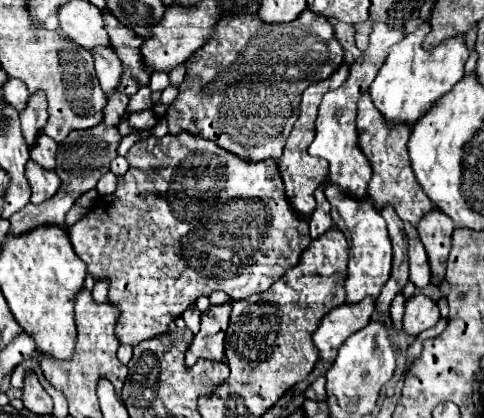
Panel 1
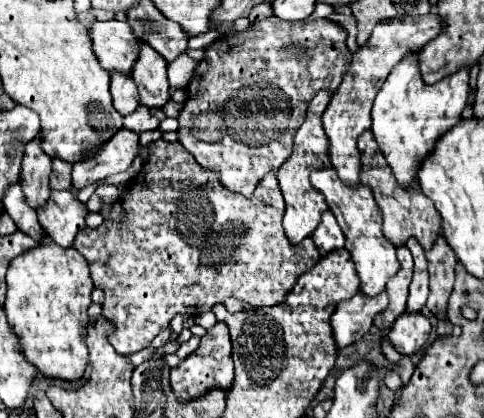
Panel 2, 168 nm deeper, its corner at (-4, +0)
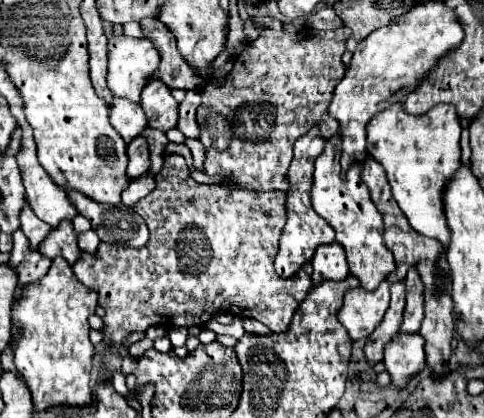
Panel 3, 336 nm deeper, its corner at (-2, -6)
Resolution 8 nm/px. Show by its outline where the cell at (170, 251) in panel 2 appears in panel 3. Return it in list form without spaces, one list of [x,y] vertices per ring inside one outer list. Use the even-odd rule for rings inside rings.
[[[166,153],[161,175],[156,176],[156,188],[146,198],[136,202],[134,208],[150,228],[150,240],[146,246],[132,248],[100,242],[98,256],[82,254],[82,258],[72,266],[76,278],[86,288],[96,290],[100,296],[98,304],[106,310],[104,340],[108,340],[110,346],[122,346],[130,332],[146,332],[150,326],[204,326],[218,312],[230,312],[232,316],[240,318],[254,318],[272,332],[288,330],[294,310],[298,310],[312,288],[312,266],[304,266],[292,278],[278,278],[274,270],[278,238],[286,224],[284,192],[254,192],[246,188],[226,190],[226,186],[198,184],[190,176],[183,156]],[[186,230],[204,232],[204,238],[194,242],[180,238],[180,234]]]

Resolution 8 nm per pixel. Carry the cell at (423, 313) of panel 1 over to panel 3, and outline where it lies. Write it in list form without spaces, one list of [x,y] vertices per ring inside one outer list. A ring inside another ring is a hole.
[[[396,334],[384,350],[384,366],[394,388],[406,388],[410,378],[424,370],[424,340],[420,334]]]

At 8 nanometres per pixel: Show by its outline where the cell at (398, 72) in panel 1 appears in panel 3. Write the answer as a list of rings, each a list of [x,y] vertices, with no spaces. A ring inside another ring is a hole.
[[[396,104],[392,108],[376,114],[374,120],[370,120],[370,124],[366,126],[366,132],[368,132],[366,150],[376,162],[380,162],[384,166],[388,182],[392,186],[392,196],[396,198],[398,206],[406,214],[408,224],[418,234],[436,238],[442,244],[442,252],[436,262],[436,280],[438,282],[442,278],[450,278],[450,266],[446,262],[446,246],[450,246],[450,228],[446,226],[446,218],[444,218],[444,190],[446,190],[448,182],[452,180],[452,176],[456,174],[456,170],[460,168],[460,130],[462,130],[460,118],[456,116],[454,106],[450,106],[450,104],[438,104],[424,116],[406,114],[402,104]]]

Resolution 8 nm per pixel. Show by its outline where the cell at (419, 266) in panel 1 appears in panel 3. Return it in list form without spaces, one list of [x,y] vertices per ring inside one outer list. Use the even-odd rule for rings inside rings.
[[[414,268],[408,270],[404,282],[406,282],[406,308],[404,308],[404,322],[400,326],[400,332],[416,334],[424,318],[424,286]]]

